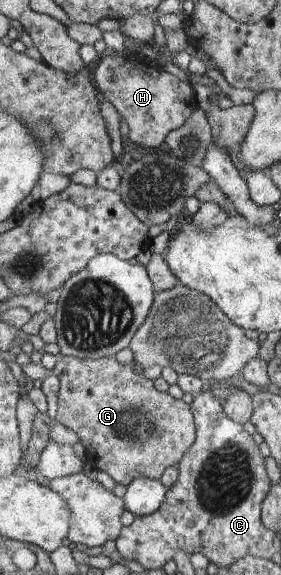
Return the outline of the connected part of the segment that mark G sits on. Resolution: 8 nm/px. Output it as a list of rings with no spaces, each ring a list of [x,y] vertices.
[[[62,356],[55,366],[54,374],[61,380],[61,396],[56,421],[75,430],[81,443],[89,450],[89,456],[96,462],[96,468],[106,472],[119,484],[128,487],[141,476],[161,478],[167,468],[178,466],[183,456],[195,444],[198,425],[192,405],[171,394],[159,392],[155,382],[135,370],[135,364],[121,364],[115,357],[89,360]]]

